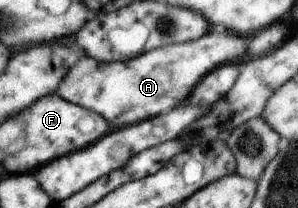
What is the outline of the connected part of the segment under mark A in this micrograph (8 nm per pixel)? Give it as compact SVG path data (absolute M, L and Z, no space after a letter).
M225 30L224 32L209 31L194 41L165 45L124 61L102 63L83 56L62 76L54 93L64 101L99 113L109 122L111 128L121 128L173 110L179 103L189 98L190 92L211 71L224 64L241 62L237 58L243 56L243 52L245 52L245 38Z

